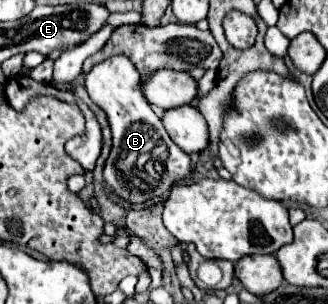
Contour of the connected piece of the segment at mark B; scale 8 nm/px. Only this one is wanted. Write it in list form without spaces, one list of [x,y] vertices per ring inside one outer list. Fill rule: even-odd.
[[[114,56],[114,58],[106,58],[106,62],[98,62],[88,74],[86,74],[86,88],[88,94],[92,98],[92,102],[96,102],[110,120],[112,126],[112,152],[106,160],[104,166],[104,178],[106,184],[124,200],[132,202],[132,204],[144,204],[146,200],[158,198],[162,194],[168,194],[170,186],[186,176],[190,176],[192,168],[190,168],[190,156],[184,154],[174,142],[172,138],[166,134],[162,120],[152,112],[148,100],[142,96],[142,92],[138,90],[138,82],[140,82],[140,74],[136,70],[136,66],[122,56]]]

